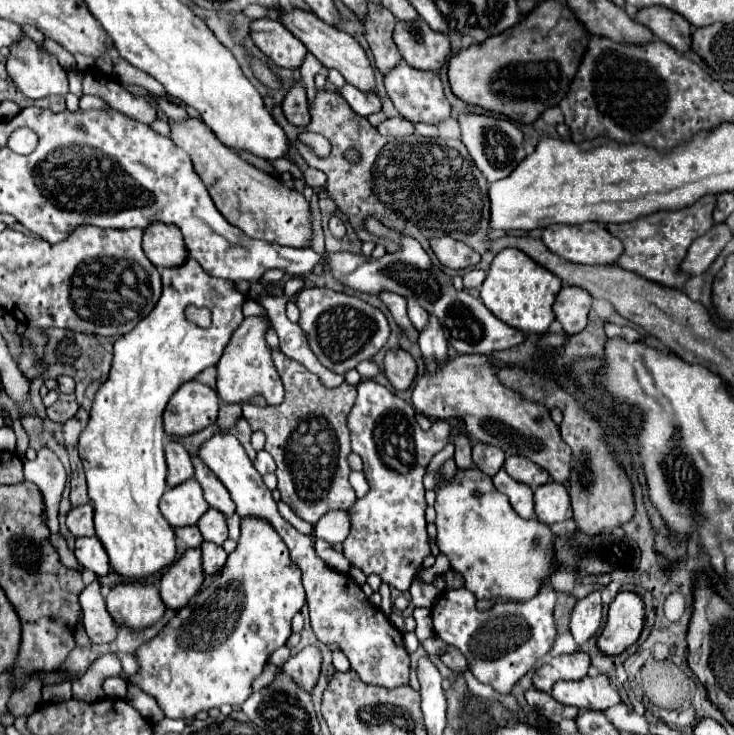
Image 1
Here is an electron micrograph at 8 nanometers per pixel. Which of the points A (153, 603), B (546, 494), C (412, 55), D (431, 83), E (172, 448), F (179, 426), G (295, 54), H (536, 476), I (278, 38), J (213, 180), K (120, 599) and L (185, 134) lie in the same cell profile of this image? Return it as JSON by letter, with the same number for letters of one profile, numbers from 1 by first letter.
{"A":1,"B":2,"C":3,"D":4,"E":5,"F":6,"G":7,"H":8,"I":7,"J":9,"K":1,"L":9}

